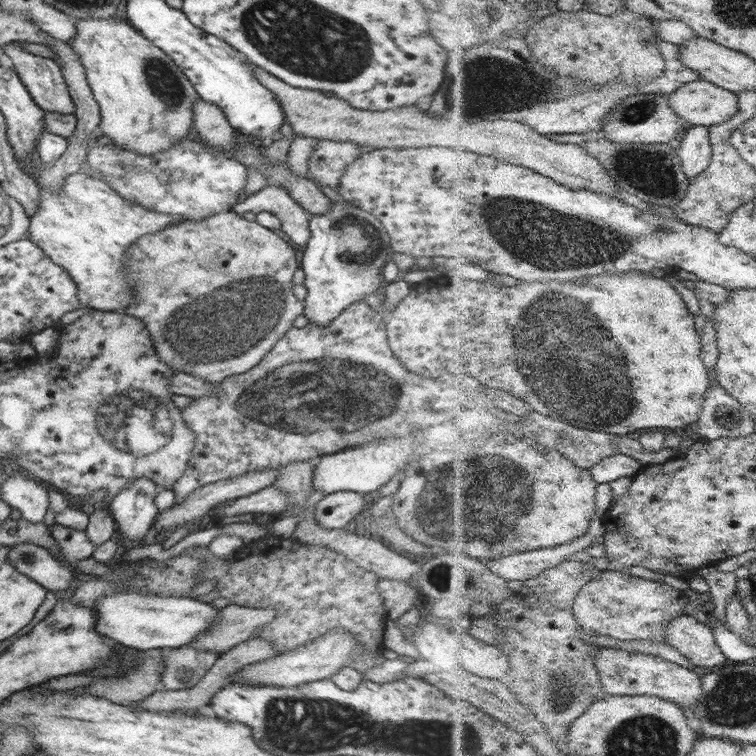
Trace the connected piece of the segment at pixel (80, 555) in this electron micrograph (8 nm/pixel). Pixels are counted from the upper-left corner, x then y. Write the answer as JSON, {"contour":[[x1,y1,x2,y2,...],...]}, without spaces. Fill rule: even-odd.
{"contour":[[55,523,51,526,50,533,61,548,60,555,63,556,63,560,67,559,74,564,77,560,93,556,96,546,90,542,85,531,77,531]]}

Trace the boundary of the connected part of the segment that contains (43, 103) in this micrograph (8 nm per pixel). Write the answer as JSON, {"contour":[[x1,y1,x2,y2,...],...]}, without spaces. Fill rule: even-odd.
{"contour":[[20,41,5,44,2,47,3,51,12,59,17,75,30,93,32,100,43,111,75,114,75,104,69,95,65,78,57,61,25,51]]}

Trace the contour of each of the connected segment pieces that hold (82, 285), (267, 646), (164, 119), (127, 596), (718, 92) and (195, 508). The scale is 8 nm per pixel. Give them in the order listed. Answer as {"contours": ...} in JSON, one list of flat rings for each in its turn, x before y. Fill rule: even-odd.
{"contours":[[[80,172,72,174,72,176,68,176,68,178,66,178,66,182,62,184,60,192,50,192,50,190,46,190,46,188,42,188,42,186,39,186,39,188,40,206,38,206,38,212,34,212,34,216,26,218,27,238,31,242,34,242,34,244,36,244,36,247,44,251,44,254,48,256,48,258,54,264,60,265,72,277,72,280,76,283,76,286,78,287,78,299,80,300,80,304,83,307,88,307,89,309,94,309,98,311,114,312,118,310,124,310,125,308,130,308,130,304,134,304,133,296,135,288,133,288,133,284,131,284,131,280,129,280,129,272,127,272,127,268,125,268,125,264,123,264,123,260,125,259,125,252,128,251,128,248,130,248,132,244,138,243,139,240,142,239,144,236,156,234,156,232,162,232,164,228,168,228,168,226,174,226,174,224,178,224,179,222,184,221,184,219,180,220,180,217,178,217,177,215,168,215,154,211,148,211,148,209,144,209,144,207,136,205,136,203,124,201,124,198,120,197,120,194,116,193,116,191,108,187,108,184,102,179,88,177,86,176,86,174,82,174]],[[252,636,249,640,234,646,228,652,218,656,216,663,208,670,208,673,194,686,190,689,184,690,164,690,159,689,154,691,144,702,140,702,146,710,152,710,152,712,158,712,158,710,178,710,178,708,186,708,186,710,194,710,194,708,206,708,210,705,210,699,213,695,222,689,226,683,232,681,232,677,236,673,240,673,244,667,268,660,272,657,279,655,276,652,276,648,269,643,268,640,264,640,262,637]],[[112,17,76,19,76,34,68,41,72,50,79,54,86,73,86,80,93,97,99,104,101,121,99,129,117,147,140,153,141,156,155,155,167,151,180,139,195,135,193,128,193,106,200,99,188,77,176,63,154,43,142,36,126,19]],[[112,592,103,596,97,604,94,608,95,615,98,616,96,630,102,636,108,636,130,648,140,648,140,651,147,653,190,645,213,625,220,611,193,595,176,597,140,592]],[[700,79,669,96,674,109,689,126,714,126,739,115,739,93]],[[265,468,258,469,257,471,245,472,243,475,238,475,231,479,219,480,212,484,197,488,188,498,186,498,186,500,176,502,168,509,160,510,155,519,156,524,154,524,154,526,157,528,158,532,162,533,166,532,166,530,172,532,178,526,186,523,196,525,201,517,217,504,254,494,255,492,272,485,275,480,279,478,279,469,280,468]]]}

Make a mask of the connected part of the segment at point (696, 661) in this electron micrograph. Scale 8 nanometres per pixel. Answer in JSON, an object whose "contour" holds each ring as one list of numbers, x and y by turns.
{"contour":[[684,613,672,619,667,626,667,638,668,646,678,650,693,665,712,667,730,663,718,645,715,630,696,616]]}

